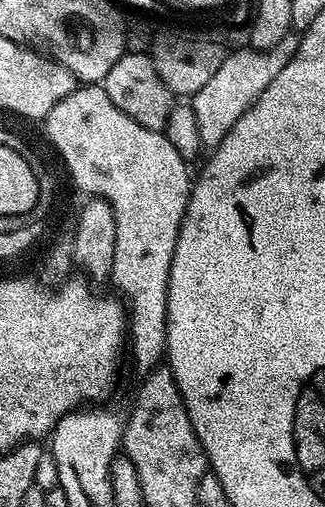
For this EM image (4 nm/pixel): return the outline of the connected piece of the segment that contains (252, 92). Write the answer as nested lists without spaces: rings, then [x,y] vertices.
[[[290,33],[282,37],[278,45],[265,51],[253,51],[248,45],[244,45],[241,51],[229,50],[220,68],[211,75],[210,82],[191,96],[192,119],[196,122],[197,137],[207,145],[220,143],[222,137],[234,129],[234,121],[238,121],[238,117],[242,117],[242,113],[246,113],[246,109],[250,109],[250,105],[254,105],[254,101],[266,93],[266,85],[270,85],[270,81],[274,81],[274,77],[286,69],[299,44],[299,38]]]

